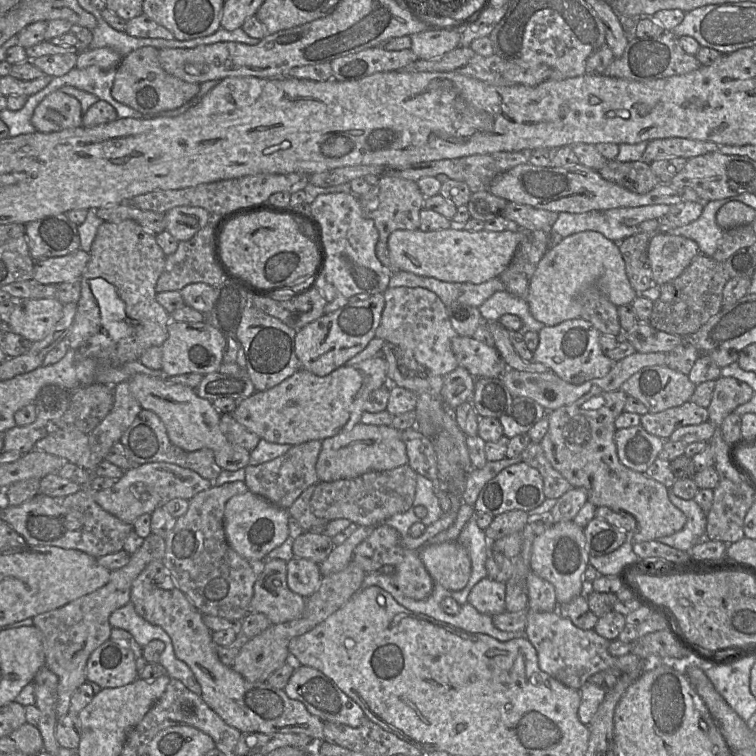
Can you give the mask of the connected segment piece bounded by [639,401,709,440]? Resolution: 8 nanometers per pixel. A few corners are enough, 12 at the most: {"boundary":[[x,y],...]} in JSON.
{"boundary":[[688,401],[641,415],[640,424],[663,440],[678,428],[709,420],[707,408]]}

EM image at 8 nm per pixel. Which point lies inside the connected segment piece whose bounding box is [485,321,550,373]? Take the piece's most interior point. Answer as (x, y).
(500, 334)

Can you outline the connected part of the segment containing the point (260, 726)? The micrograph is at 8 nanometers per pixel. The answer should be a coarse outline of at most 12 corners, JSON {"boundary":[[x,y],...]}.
{"boundary":[[162,560],[133,580],[139,616],[169,635],[203,701],[241,733],[325,740],[324,722],[220,661],[203,614]]}

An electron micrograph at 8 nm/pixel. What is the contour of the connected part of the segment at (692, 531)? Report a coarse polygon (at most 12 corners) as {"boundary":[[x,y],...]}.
{"boundary":[[668,490],[669,500],[687,517],[682,530],[656,539],[690,551],[706,537],[706,514],[693,500]]}

